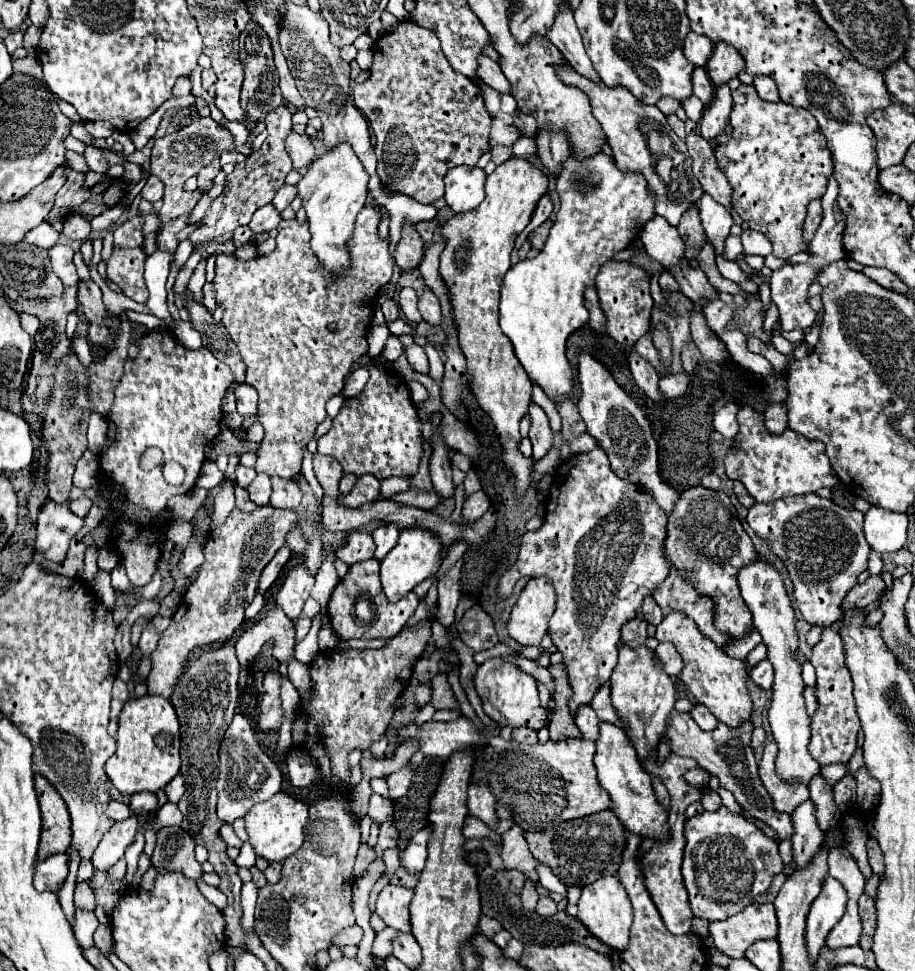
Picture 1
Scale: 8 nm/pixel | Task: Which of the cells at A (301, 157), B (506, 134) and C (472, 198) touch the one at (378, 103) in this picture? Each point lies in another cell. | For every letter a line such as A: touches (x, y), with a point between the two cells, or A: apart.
A: apart
B: touches (489, 131)
C: touches (448, 170)

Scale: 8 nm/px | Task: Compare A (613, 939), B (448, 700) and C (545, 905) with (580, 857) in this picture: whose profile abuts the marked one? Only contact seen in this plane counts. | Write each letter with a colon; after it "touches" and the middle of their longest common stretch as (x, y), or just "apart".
A: touches (598, 879)
B: apart
C: apart

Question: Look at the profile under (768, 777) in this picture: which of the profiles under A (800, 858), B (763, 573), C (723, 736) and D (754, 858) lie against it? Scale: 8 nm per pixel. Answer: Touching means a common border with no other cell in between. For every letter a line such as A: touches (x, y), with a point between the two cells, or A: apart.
A: touches (798, 805)
B: touches (778, 774)
C: touches (768, 794)
D: apart

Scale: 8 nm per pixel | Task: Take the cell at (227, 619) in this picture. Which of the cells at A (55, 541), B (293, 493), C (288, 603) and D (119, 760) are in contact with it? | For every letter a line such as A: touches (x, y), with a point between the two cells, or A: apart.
A: apart
B: touches (281, 508)
C: apart
D: touches (158, 695)

